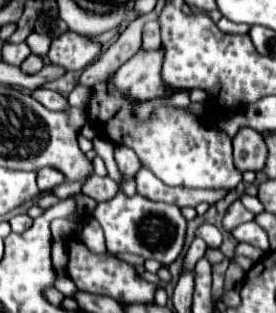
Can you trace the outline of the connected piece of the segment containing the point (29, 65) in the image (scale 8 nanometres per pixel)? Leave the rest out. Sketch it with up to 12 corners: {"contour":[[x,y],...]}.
{"contour":[[30,55],[20,65],[24,73],[36,73],[44,67],[38,55]]}

